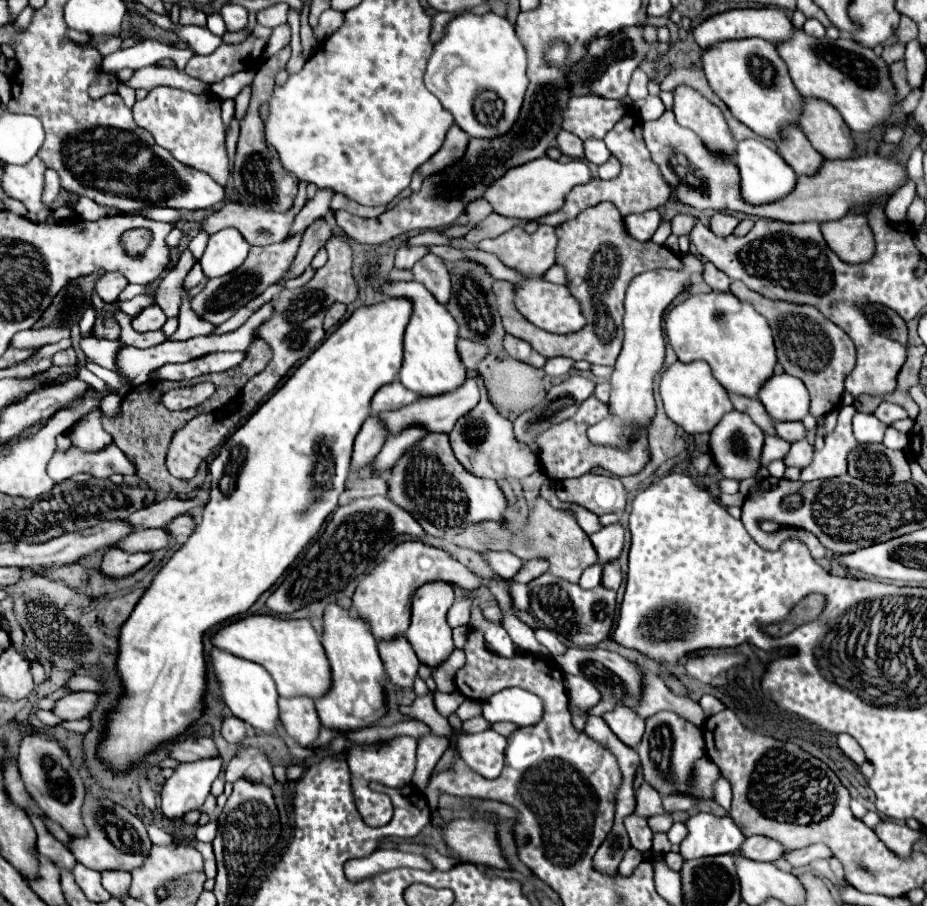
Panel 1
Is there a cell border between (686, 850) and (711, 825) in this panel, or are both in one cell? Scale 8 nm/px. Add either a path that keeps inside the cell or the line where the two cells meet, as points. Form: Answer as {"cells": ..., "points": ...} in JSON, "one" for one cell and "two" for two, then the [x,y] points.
{"cells":"one","points":[[700,825]]}

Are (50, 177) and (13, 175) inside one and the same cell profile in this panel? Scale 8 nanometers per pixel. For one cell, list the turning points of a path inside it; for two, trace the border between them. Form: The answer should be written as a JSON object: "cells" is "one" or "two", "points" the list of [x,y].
{"cells":"two","points":[[47,169],[44,174],[44,187],[41,201],[42,204],[49,211],[51,211]]}

